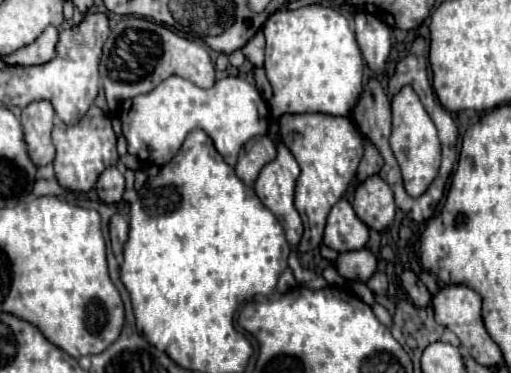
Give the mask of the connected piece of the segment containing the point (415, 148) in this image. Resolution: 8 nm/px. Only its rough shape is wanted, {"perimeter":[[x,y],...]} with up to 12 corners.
{"perimeter":[[417,93],[391,99],[391,149],[405,191],[437,177],[441,143]]}

